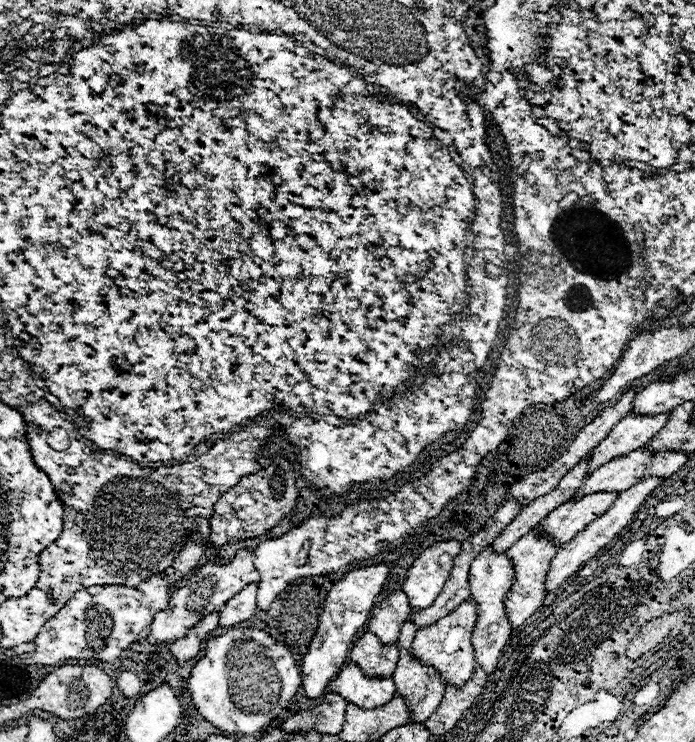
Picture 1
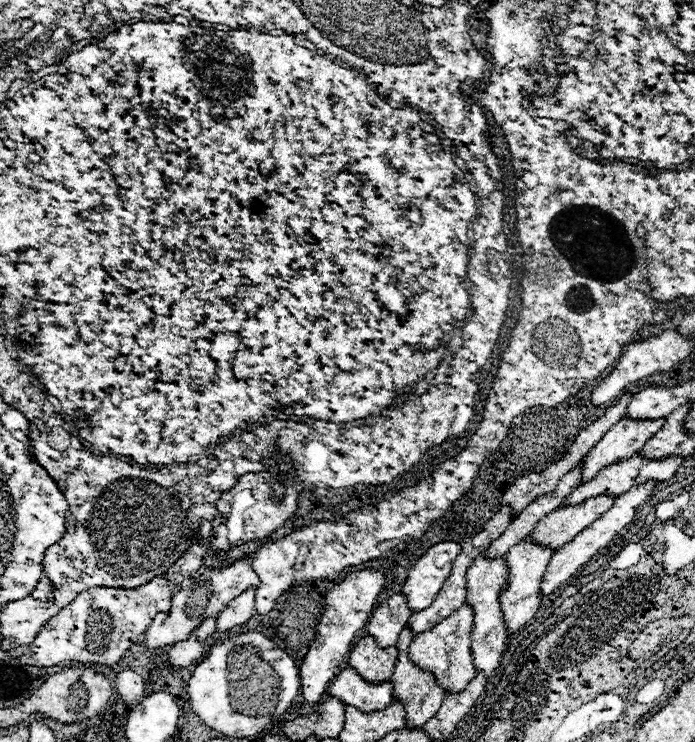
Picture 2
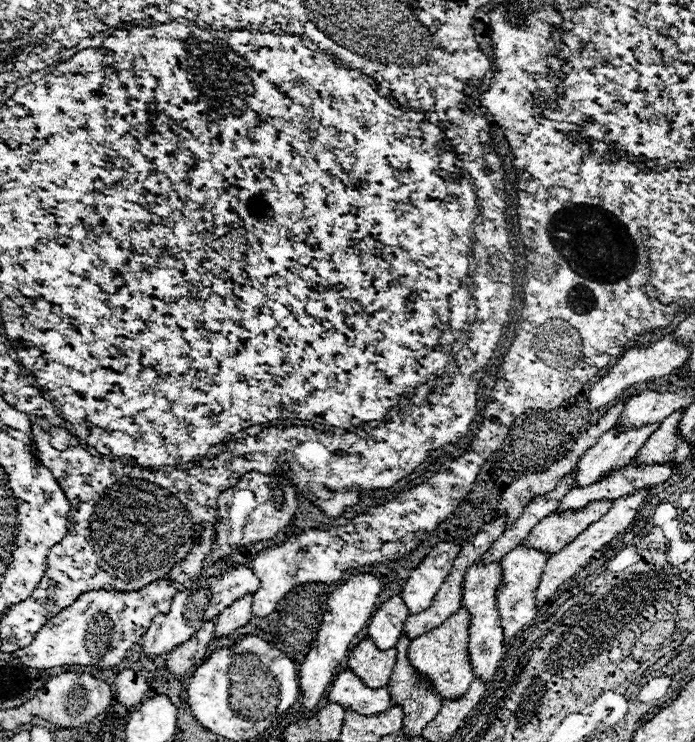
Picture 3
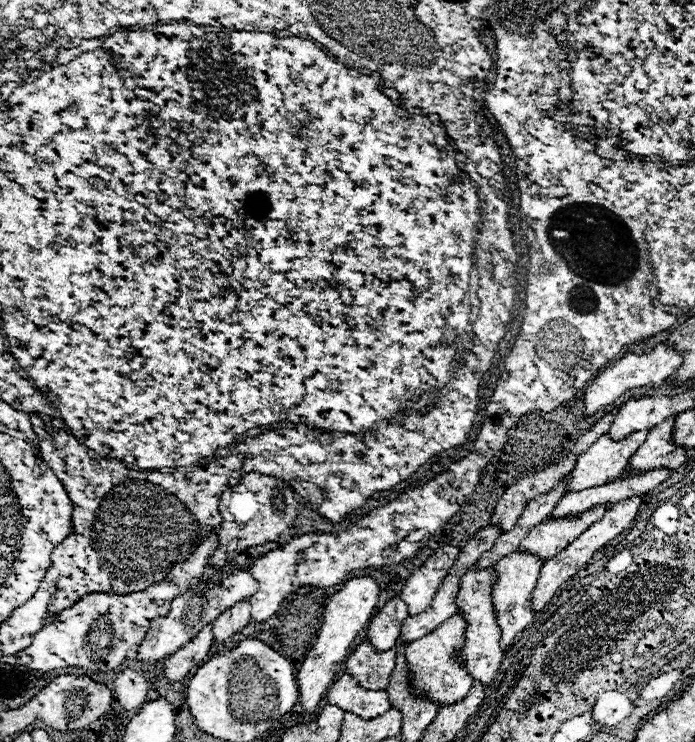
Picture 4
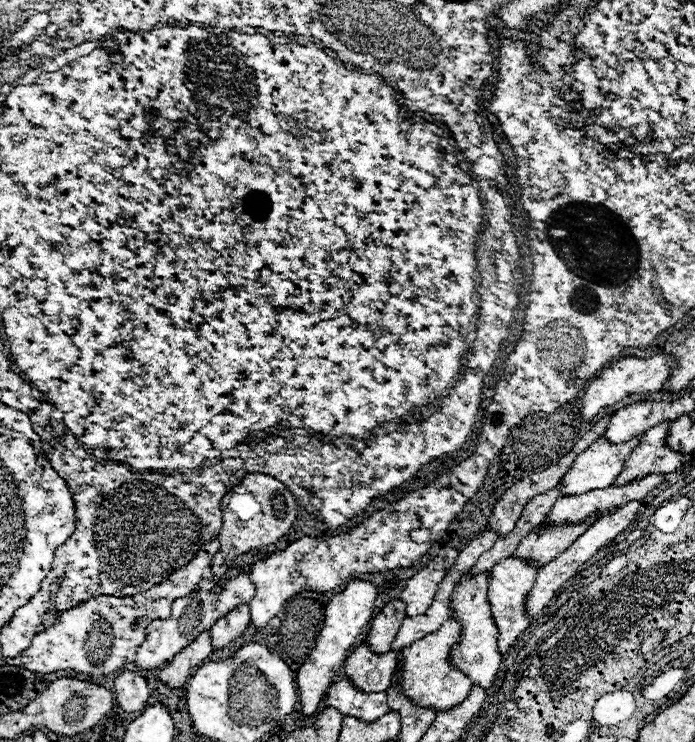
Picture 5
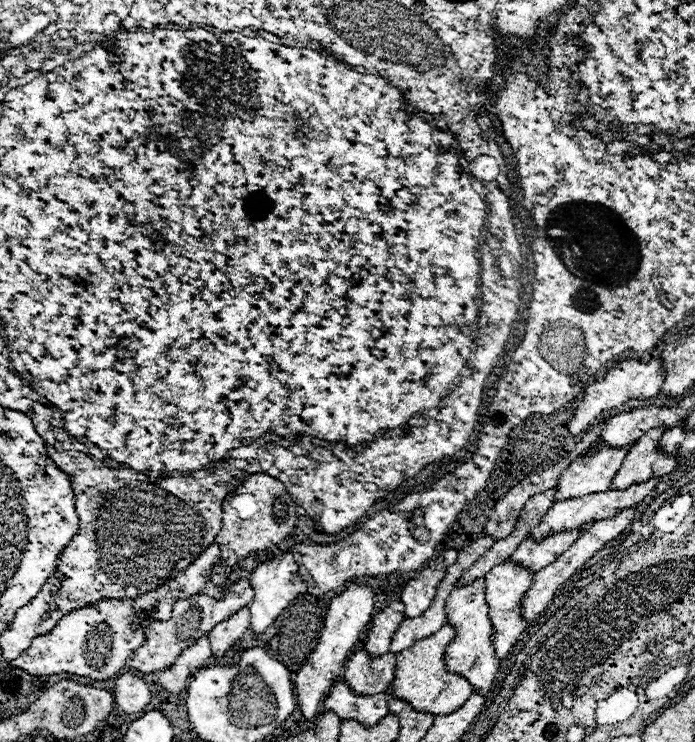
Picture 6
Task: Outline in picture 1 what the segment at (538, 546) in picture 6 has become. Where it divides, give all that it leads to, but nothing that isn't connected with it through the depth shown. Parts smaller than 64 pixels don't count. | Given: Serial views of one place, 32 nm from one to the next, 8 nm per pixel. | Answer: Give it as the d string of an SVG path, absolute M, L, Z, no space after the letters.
M596 492L592 496L582 496L580 500L566 500L550 516L546 516L540 526L556 538L558 544L570 542L586 524L602 516L610 504L618 498L618 492Z

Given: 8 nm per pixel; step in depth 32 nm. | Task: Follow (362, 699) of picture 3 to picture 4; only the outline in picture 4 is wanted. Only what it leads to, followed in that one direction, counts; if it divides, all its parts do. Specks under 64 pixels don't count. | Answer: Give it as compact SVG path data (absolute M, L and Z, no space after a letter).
M342 674L328 690L328 702L330 704L336 704L340 706L344 712L354 712L362 718L374 718L374 716L380 716L384 714L386 710L390 710L390 702L388 702L388 692L386 690L366 690L362 688L350 674Z

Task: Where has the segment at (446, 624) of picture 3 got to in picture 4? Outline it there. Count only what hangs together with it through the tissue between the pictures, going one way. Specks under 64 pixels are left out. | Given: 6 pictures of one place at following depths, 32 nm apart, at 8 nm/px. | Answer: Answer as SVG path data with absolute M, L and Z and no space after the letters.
M456 612L440 628L410 642L406 648L406 660L414 676L414 688L418 692L426 692L430 698L438 700L440 704L454 704L462 700L474 682L474 678L464 668L464 664L458 660L464 648L464 628L466 628L464 612Z

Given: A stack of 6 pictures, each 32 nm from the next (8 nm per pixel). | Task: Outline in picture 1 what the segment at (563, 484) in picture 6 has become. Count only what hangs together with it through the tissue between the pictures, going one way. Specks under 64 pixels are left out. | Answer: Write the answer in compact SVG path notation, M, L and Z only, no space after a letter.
M630 412L630 416L620 420L612 428L612 432L592 450L590 472L616 456L624 456L648 444L648 440L652 440L666 426L668 418L670 418L670 412L662 416L640 416Z

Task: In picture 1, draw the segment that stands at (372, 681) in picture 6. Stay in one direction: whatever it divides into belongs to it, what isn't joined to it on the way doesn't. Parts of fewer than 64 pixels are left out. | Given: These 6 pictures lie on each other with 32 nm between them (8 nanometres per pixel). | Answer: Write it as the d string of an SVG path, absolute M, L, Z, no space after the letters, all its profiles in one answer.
M364 632L350 652L350 660L370 676L392 676L398 656L400 650L396 644L382 644L372 632Z

